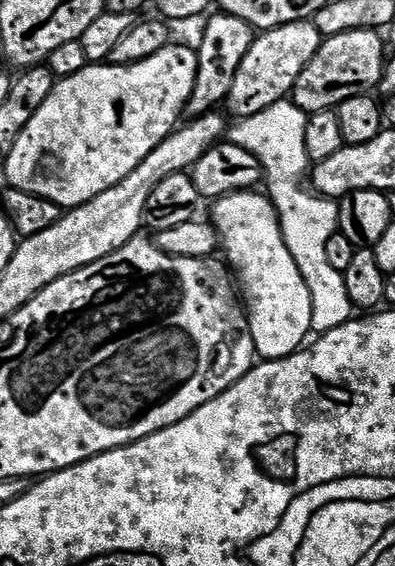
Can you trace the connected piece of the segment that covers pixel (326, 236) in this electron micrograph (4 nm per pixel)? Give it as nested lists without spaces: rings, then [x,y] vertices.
[[[285,99],[274,103],[274,107],[266,107],[266,111],[258,111],[258,115],[239,118],[236,126],[227,130],[226,141],[250,151],[264,168],[266,193],[280,214],[284,242],[290,247],[290,255],[294,255],[294,263],[298,263],[298,271],[302,271],[302,279],[306,279],[306,287],[310,287],[312,333],[319,335],[353,320],[354,306],[350,291],[346,291],[344,274],[334,271],[326,256],[326,243],[330,243],[340,227],[340,206],[333,198],[322,197],[305,185],[310,173],[306,155],[308,119],[309,114],[302,112],[291,99]]]

